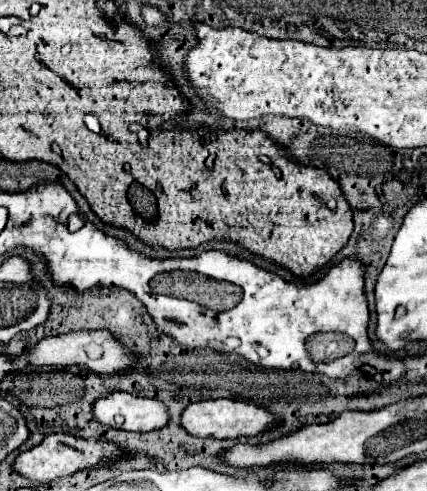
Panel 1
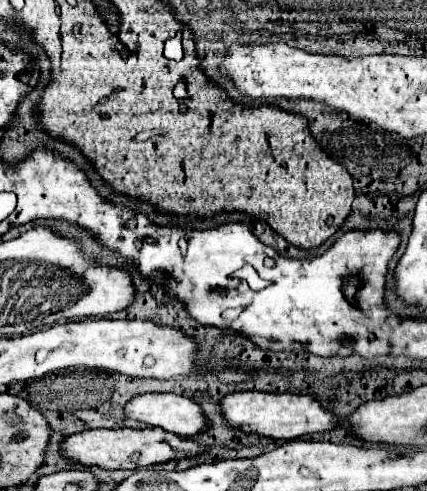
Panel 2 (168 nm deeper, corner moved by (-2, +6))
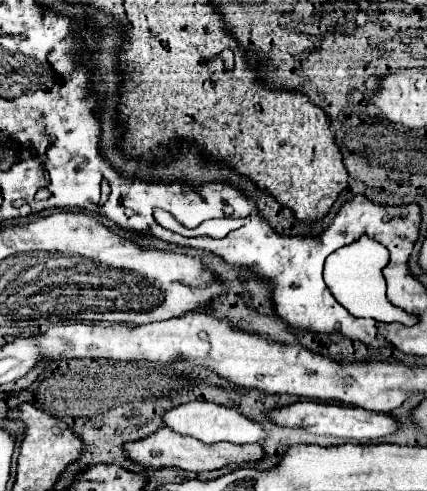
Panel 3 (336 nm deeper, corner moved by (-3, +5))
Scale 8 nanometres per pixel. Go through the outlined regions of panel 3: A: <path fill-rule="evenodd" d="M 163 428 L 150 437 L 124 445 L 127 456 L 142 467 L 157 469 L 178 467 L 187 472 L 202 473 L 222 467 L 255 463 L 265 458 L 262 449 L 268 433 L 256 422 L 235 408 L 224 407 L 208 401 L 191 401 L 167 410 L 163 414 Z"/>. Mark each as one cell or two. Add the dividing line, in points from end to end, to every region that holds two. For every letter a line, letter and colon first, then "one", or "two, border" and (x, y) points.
A: two, border (164, 426), (207, 443), (226, 441), (235, 444), (261, 444)

